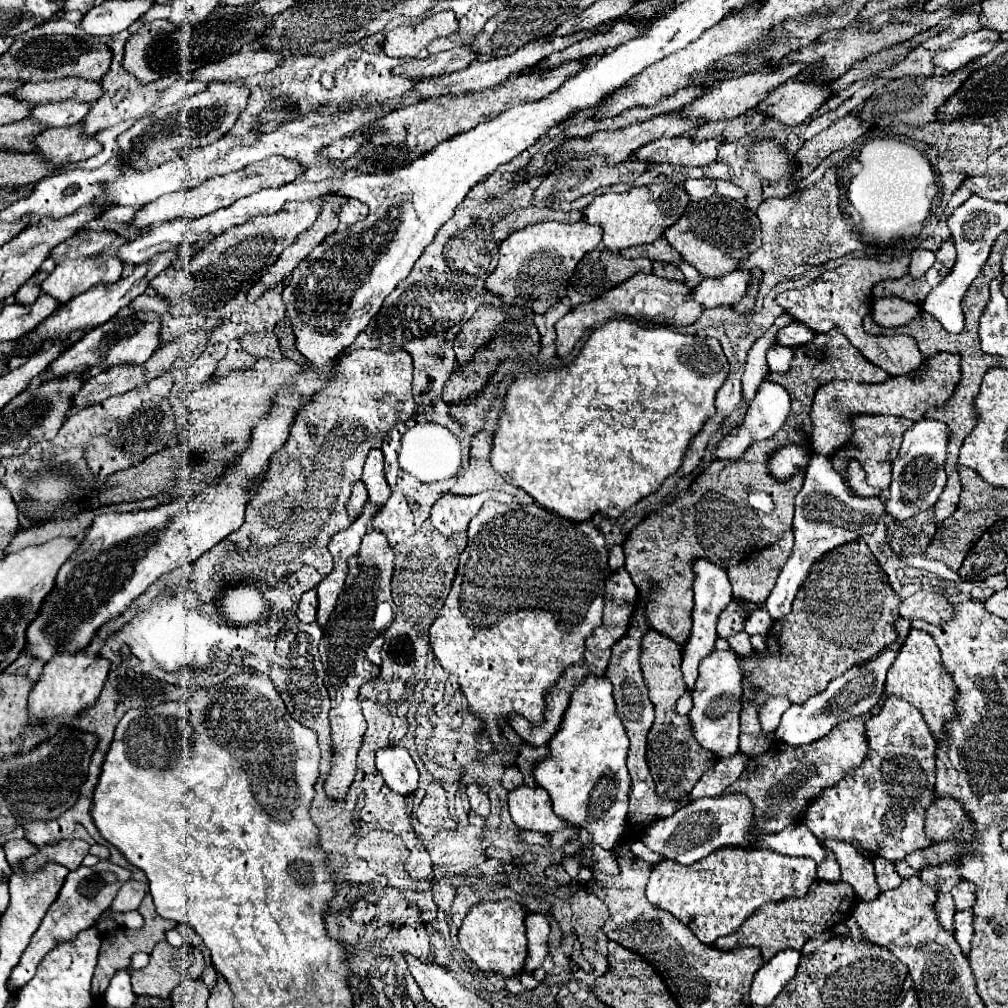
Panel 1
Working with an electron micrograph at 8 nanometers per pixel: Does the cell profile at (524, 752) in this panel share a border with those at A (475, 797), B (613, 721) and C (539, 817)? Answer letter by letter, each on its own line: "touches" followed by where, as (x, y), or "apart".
A: apart
B: touches (538, 763)
C: touches (529, 785)

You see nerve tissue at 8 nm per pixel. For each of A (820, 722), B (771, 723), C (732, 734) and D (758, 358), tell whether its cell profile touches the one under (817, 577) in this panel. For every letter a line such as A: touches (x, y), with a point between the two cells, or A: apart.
A: touches (854, 666)
B: touches (782, 695)
C: touches (741, 667)
D: apart

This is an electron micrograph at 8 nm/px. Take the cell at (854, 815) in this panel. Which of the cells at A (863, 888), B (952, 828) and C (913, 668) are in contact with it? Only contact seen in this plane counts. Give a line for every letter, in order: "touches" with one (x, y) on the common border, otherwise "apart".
A: touches (838, 841)
B: touches (925, 819)
C: touches (916, 709)

